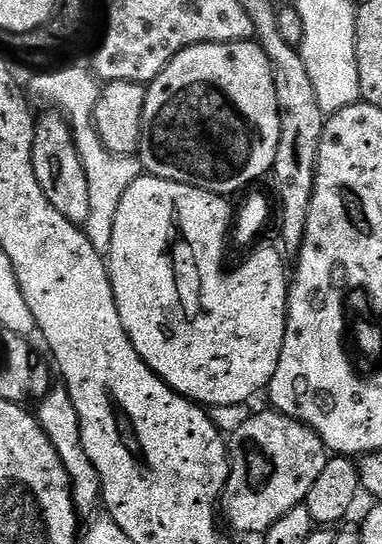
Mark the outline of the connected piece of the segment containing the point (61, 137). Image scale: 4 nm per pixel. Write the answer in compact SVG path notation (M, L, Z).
M48 108L36 120L36 135L32 145L32 163L38 176L38 184L46 192L50 204L66 216L66 220L84 224L88 217L93 217L94 204L90 200L90 184L86 176L84 160L79 146L76 145L76 134L70 123L69 115Z

